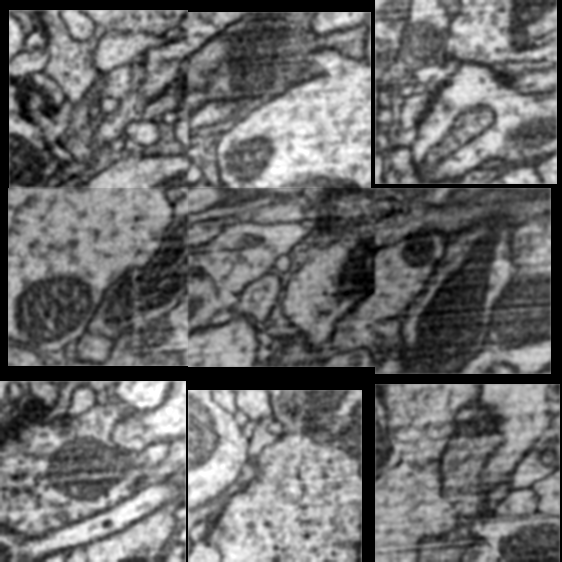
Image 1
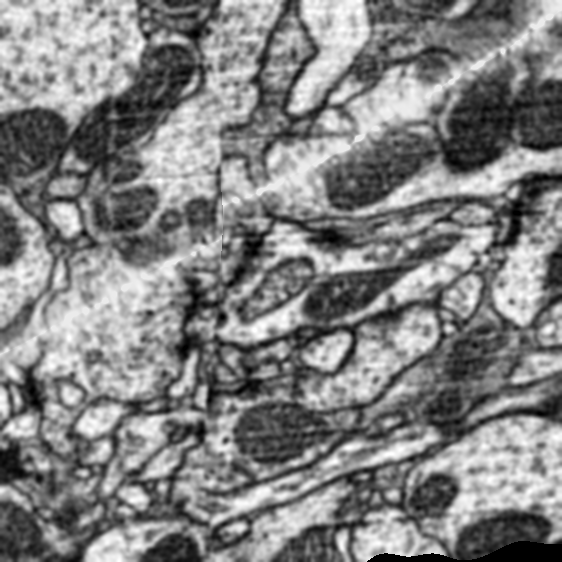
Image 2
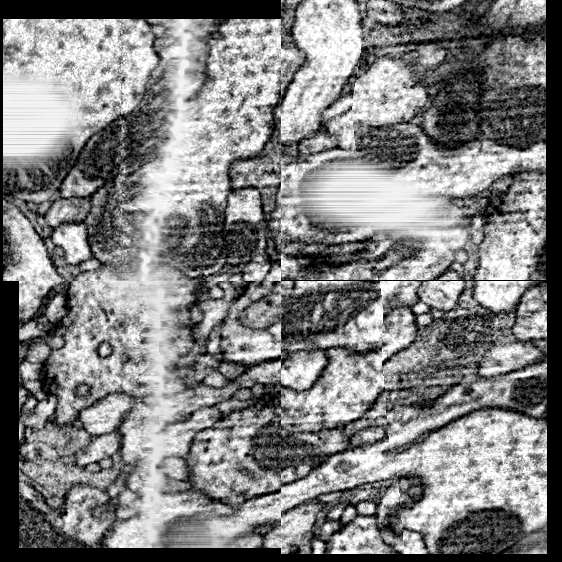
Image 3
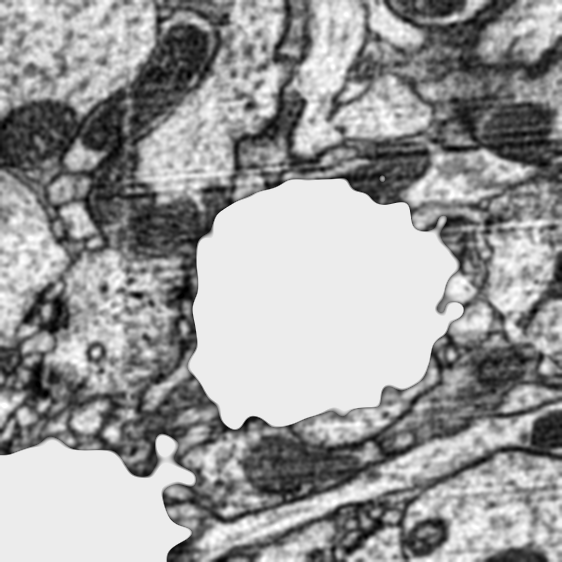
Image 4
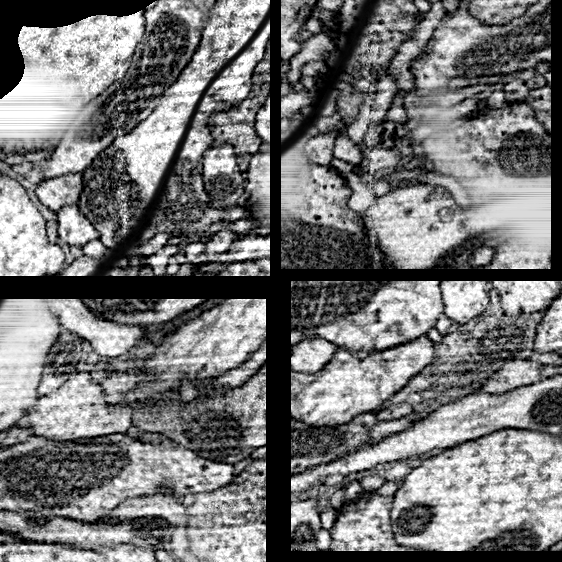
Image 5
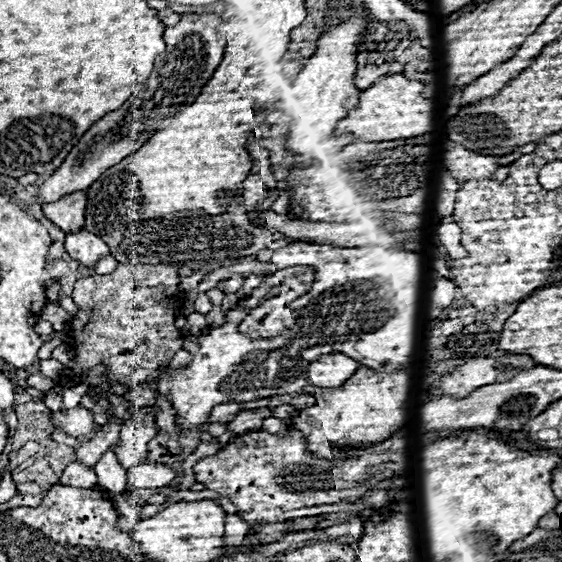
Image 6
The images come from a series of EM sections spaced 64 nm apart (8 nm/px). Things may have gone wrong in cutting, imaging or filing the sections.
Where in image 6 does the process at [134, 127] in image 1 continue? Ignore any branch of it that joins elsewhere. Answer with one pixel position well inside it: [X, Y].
[150, 476]

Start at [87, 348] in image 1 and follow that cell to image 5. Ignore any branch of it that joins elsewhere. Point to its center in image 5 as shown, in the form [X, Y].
[67, 188]

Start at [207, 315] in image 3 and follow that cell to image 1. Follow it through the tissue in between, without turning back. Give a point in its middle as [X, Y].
[400, 139]

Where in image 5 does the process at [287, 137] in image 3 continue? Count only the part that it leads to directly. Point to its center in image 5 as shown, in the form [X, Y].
[5, 391]

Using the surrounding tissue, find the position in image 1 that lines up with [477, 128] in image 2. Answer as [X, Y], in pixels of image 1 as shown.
[450, 325]

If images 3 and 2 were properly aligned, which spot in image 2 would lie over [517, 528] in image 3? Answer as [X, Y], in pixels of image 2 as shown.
[540, 536]

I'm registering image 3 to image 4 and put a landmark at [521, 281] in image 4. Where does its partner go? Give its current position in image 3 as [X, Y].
[514, 268]

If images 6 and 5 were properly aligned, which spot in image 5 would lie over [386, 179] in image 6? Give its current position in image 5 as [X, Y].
[55, 482]

